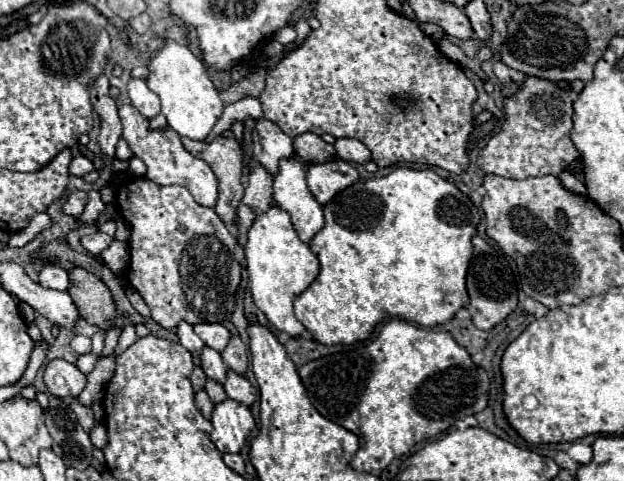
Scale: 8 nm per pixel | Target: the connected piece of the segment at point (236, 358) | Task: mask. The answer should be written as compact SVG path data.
M233 335L225 347L225 351L221 353L225 365L237 373L245 373L247 365L249 365L249 357L247 357L247 345L241 341L239 335Z

